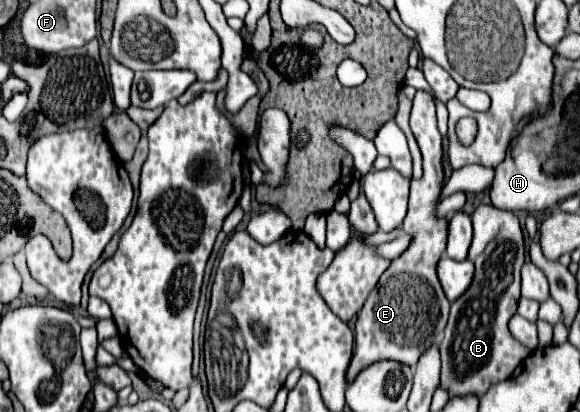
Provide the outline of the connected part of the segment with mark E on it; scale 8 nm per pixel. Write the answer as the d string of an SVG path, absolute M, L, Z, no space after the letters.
M421 89L413 99L411 131L423 155L423 177L419 181L411 181L409 209L403 221L403 231L413 235L413 241L409 249L391 263L387 273L383 273L379 285L373 289L357 317L357 349L347 369L347 381L353 381L361 369L381 359L395 359L405 365L415 365L415 361L419 361L417 357L439 341L447 325L449 301L439 285L439 279L435 279L435 263L447 245L447 219L437 219L433 215L443 187L443 139L437 131L435 99L431 93Z

